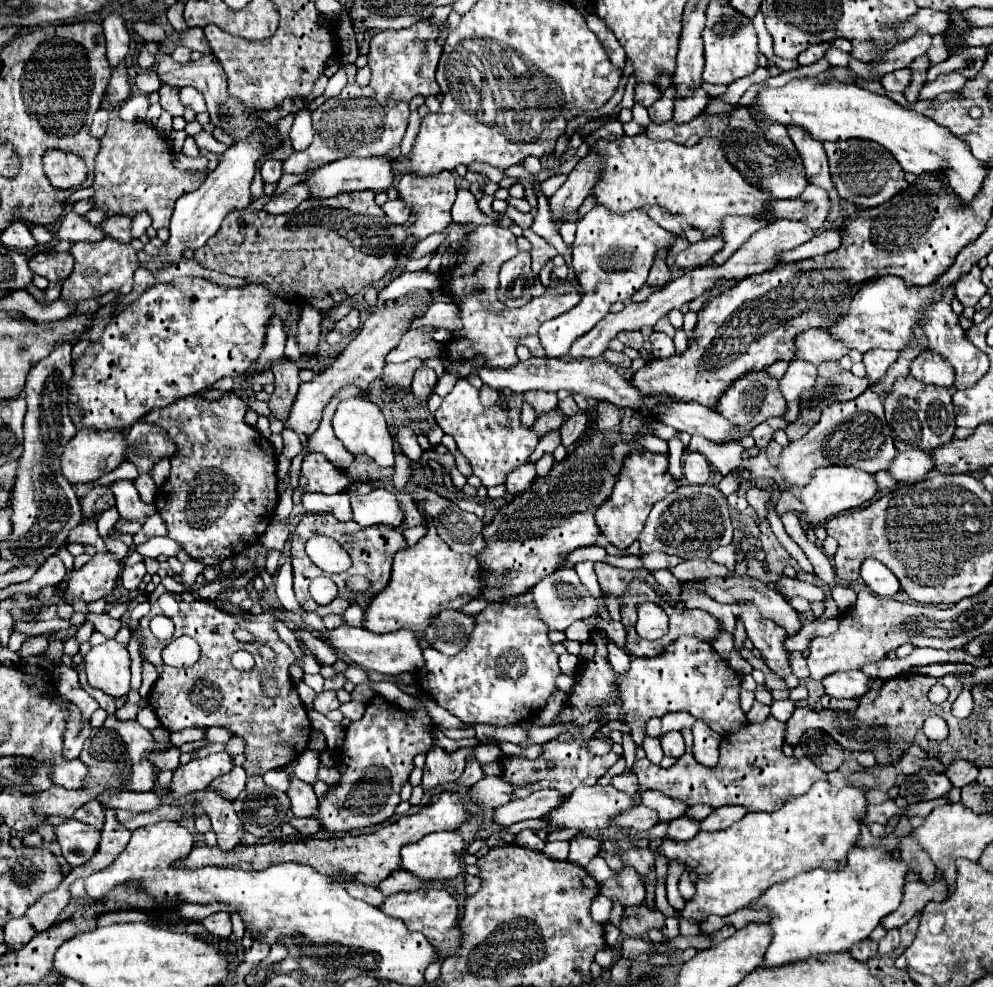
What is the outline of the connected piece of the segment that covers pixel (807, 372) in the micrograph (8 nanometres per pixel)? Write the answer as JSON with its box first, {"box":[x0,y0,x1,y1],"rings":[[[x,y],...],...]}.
{"box":[779,359,817,423],"rings":[[[795,359],[789,363],[787,373],[779,381],[779,389],[781,389],[783,397],[787,399],[787,409],[781,415],[785,421],[793,423],[797,419],[797,413],[799,413],[797,397],[801,395],[801,391],[813,387],[815,375],[817,375],[817,367],[813,363],[807,363],[803,359]]]}

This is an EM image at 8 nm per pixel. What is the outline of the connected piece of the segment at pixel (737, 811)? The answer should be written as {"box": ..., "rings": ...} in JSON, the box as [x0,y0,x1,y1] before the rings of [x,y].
{"box":[701,805,747,831],"rings":[[[727,805],[727,807],[719,807],[717,811],[713,811],[707,819],[701,821],[701,831],[715,831],[715,829],[727,829],[733,823],[737,823],[739,819],[743,819],[743,815],[747,815],[747,807],[741,805]]]}

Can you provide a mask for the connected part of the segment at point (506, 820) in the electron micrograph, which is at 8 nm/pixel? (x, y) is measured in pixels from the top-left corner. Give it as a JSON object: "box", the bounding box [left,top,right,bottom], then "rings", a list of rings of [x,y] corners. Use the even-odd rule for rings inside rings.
{"box":[493,789,563,827],"rings":[[[541,789],[525,799],[511,799],[509,803],[497,807],[493,813],[493,821],[503,827],[511,827],[517,821],[539,819],[547,811],[557,807],[561,801],[563,797],[555,789]]]}

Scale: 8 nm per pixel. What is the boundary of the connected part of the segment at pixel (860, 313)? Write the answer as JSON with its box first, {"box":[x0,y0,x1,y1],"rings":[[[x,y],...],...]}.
{"box":[829,277,935,353],"rings":[[[883,277],[867,281],[855,295],[849,307],[849,315],[843,319],[837,319],[833,327],[829,327],[829,333],[833,337],[839,337],[847,347],[857,349],[861,353],[867,353],[869,349],[895,349],[901,351],[911,343],[911,331],[913,323],[919,317],[919,309],[925,307],[927,301],[931,301],[931,295],[935,291],[935,283],[931,287],[907,287],[903,279],[895,277]]]}

